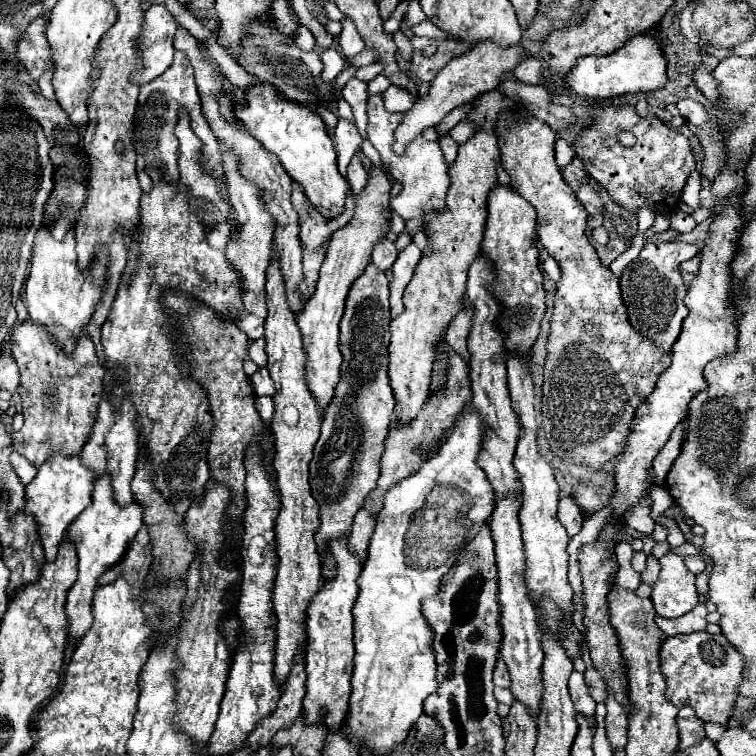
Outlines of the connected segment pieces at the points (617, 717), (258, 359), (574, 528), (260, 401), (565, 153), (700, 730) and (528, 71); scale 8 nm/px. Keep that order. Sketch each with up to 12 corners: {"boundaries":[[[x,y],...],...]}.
{"boundaries":[[[612,699],[606,701],[606,733],[612,749],[626,745],[628,715]],[[264,338],[248,347],[248,357],[266,367],[268,358],[264,349]],[[574,497],[560,499],[558,519],[574,537],[582,511]],[[256,397],[262,421],[270,427],[274,415],[272,397]],[[556,141],[558,167],[568,165],[574,157],[572,145]],[[680,707],[676,715],[680,731],[678,749],[706,737],[704,723],[692,707]],[[524,57],[514,67],[522,83],[542,83],[542,61]]]}

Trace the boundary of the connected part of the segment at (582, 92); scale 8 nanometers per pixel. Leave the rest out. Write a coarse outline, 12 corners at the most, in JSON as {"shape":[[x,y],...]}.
{"shape":[[656,29],[596,61],[582,57],[566,87],[590,99],[666,85]]}

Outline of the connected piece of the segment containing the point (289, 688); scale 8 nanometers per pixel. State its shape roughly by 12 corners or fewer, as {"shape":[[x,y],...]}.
{"shape":[[300,653],[286,679],[276,711],[248,737],[258,751],[276,731],[296,721],[302,709],[304,657]]}

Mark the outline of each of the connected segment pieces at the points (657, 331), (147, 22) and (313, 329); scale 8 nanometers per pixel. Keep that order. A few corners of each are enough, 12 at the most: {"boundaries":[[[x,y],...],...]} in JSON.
{"boundaries":[[[646,243],[620,277],[638,333],[670,351],[688,315],[680,263],[700,247]],[[164,5],[144,13],[138,35],[144,85],[172,65],[176,19]],[[374,165],[330,239],[298,315],[306,381],[324,415],[340,381],[348,289],[390,229],[390,171]]]}

